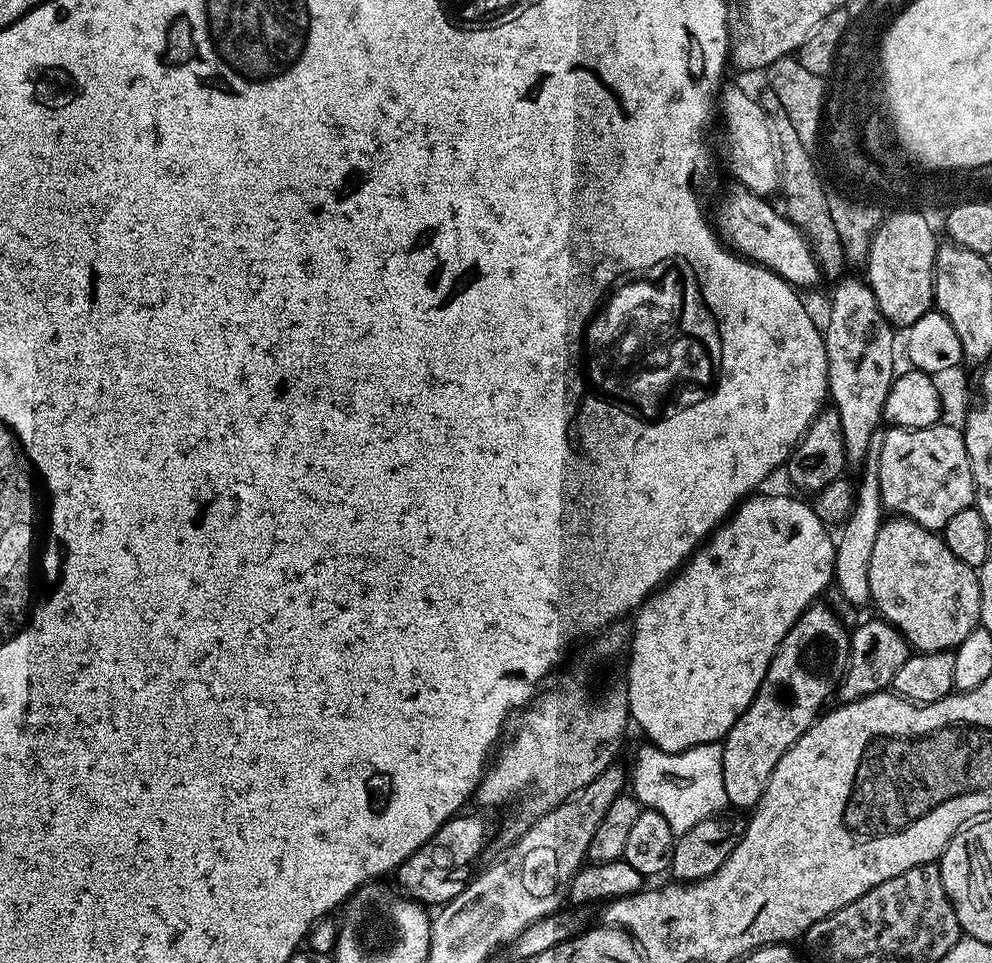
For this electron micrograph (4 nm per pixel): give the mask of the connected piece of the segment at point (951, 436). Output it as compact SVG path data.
M939 422L925 429L889 427L883 433L884 441L880 451L878 486L881 505L889 513L905 516L933 530L943 530L946 522L958 514L958 510L973 507L976 499L974 474L970 470L970 454L966 454L964 433L959 427L951 428L946 422Z

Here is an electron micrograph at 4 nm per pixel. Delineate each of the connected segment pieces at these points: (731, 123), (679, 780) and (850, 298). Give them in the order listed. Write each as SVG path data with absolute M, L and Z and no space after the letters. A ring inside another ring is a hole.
M725 87L718 97L718 116L719 119L724 119L724 156L726 159L728 159L729 170L732 171L731 179L754 194L758 194L759 196L765 198L771 197L773 195L771 192L774 190L777 191L777 189L780 188L780 158L778 155L778 149L776 147L776 138L772 134L772 121L769 120L766 110L760 105L759 99L757 99L755 95L751 96L750 93L743 92L743 90L740 88Z
M651 742L636 752L636 765L630 768L630 792L644 808L652 808L677 834L690 826L725 811L728 799L722 774L723 747L719 743L694 746L681 752L663 752Z
M847 276L839 281L841 284L832 292L832 317L823 333L828 359L828 395L831 407L840 413L844 455L849 461L860 462L869 452L871 435L881 427L885 419L887 396L898 372L897 333L882 314L872 287L863 279L855 280Z

